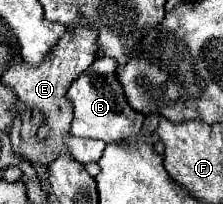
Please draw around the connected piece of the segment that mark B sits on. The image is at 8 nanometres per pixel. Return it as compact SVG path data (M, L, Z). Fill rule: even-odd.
M96 58L86 72L82 72L72 86L66 92L66 98L72 102L74 120L72 120L72 134L82 138L98 138L104 142L122 142L122 140L134 140L138 136L140 126L144 124L144 114L136 112L128 100L126 94L116 78L116 60L114 58Z

